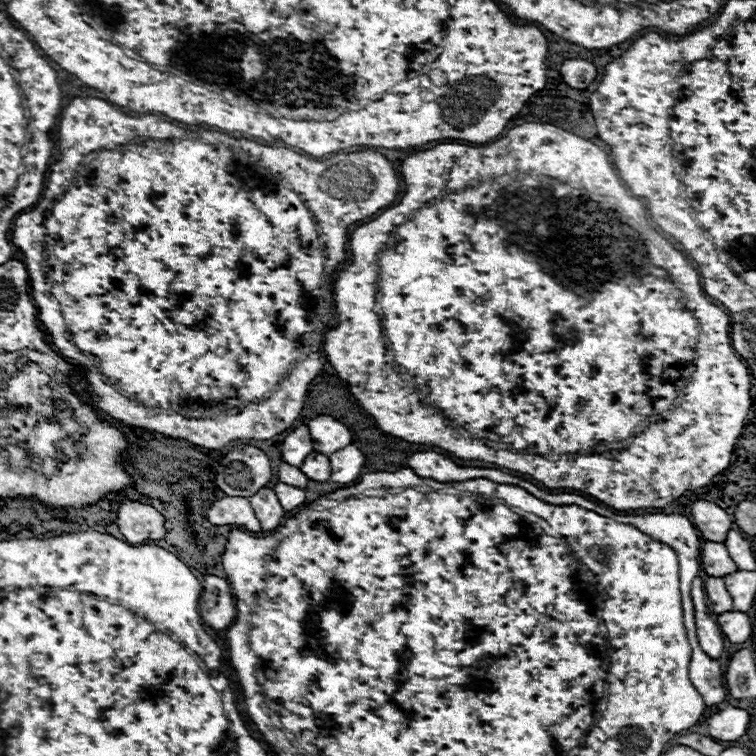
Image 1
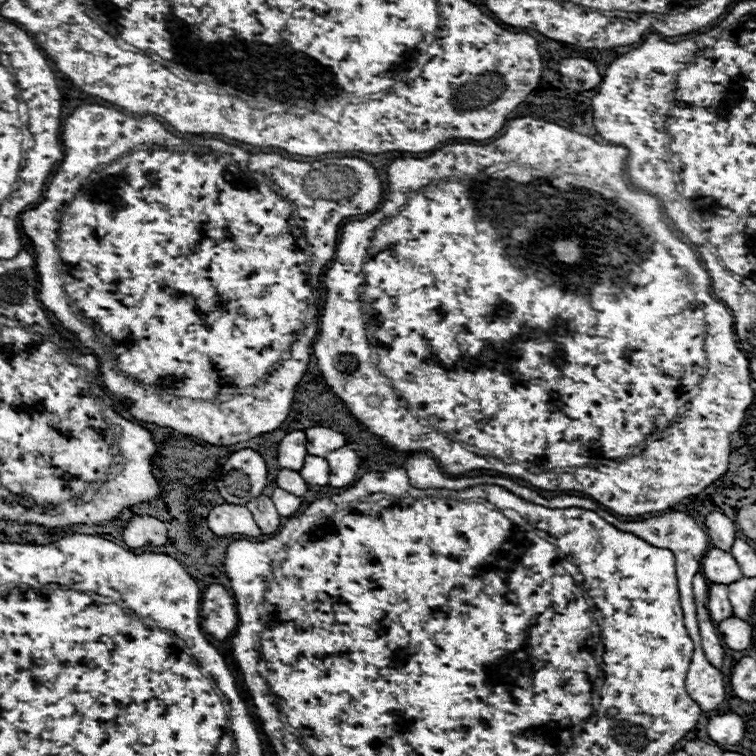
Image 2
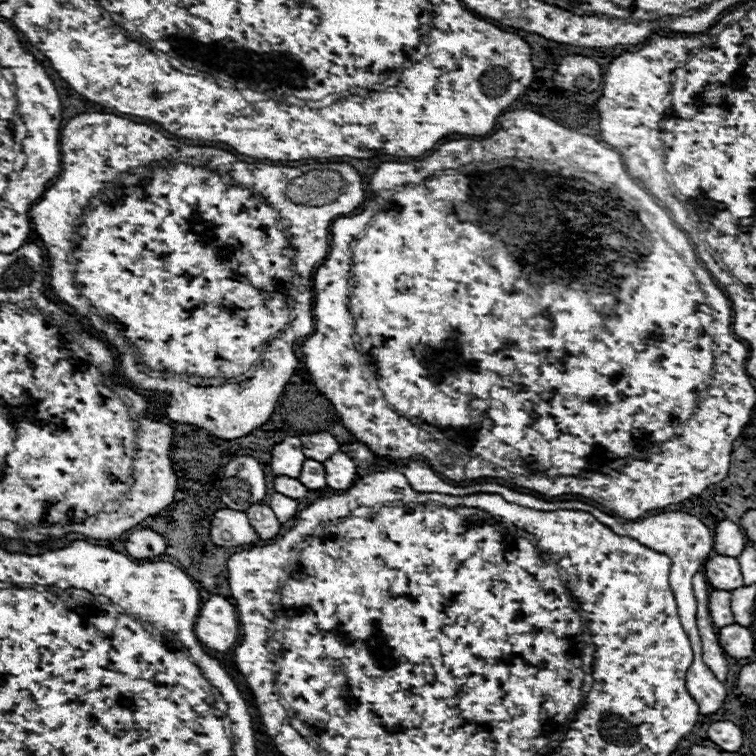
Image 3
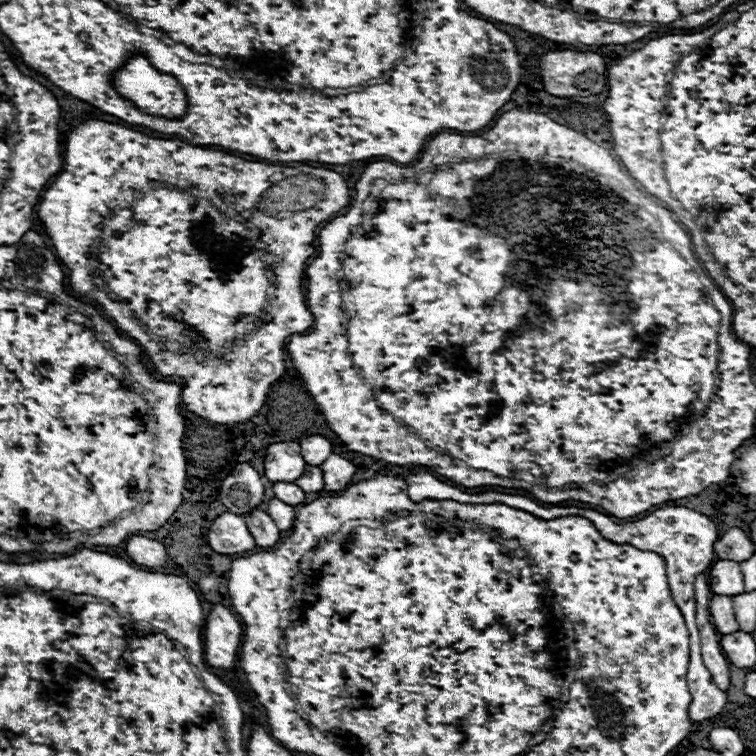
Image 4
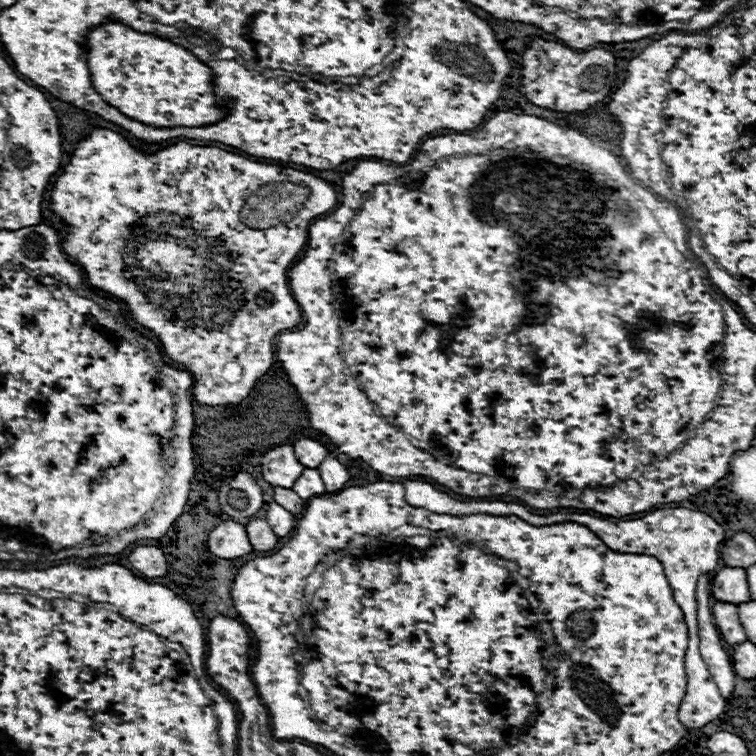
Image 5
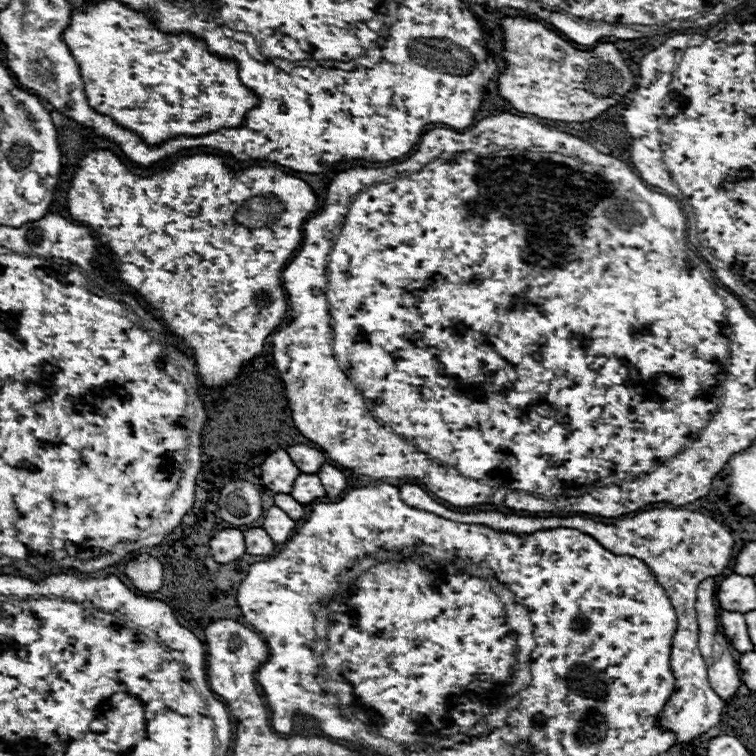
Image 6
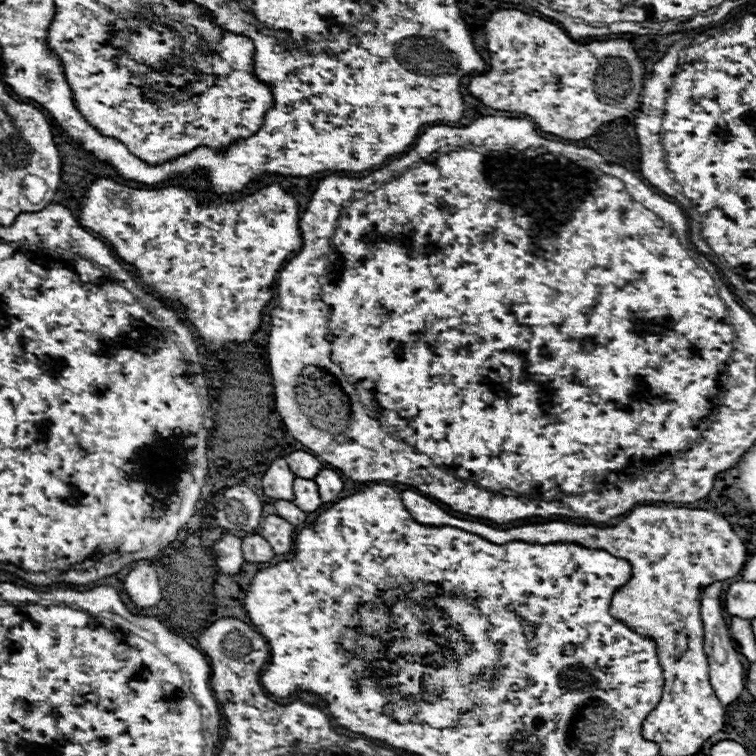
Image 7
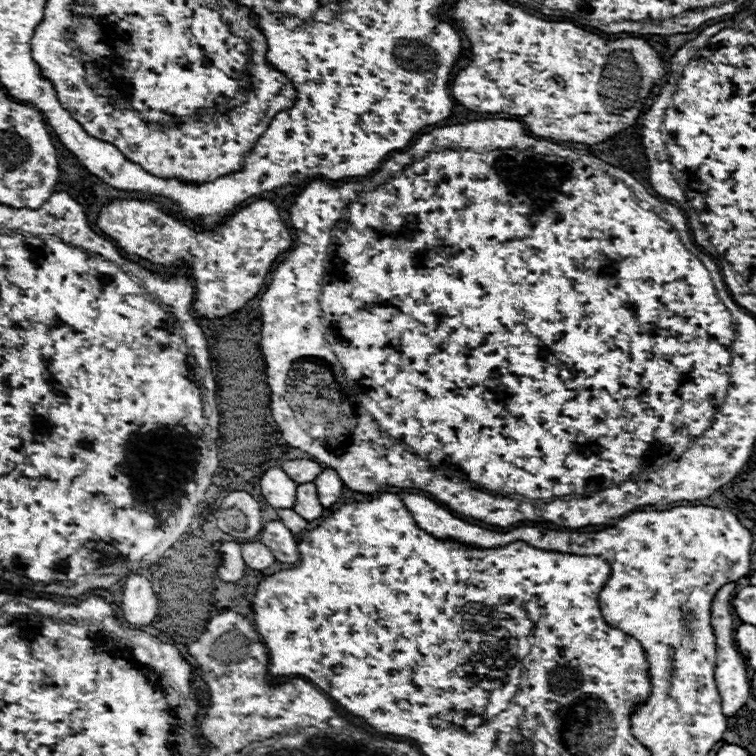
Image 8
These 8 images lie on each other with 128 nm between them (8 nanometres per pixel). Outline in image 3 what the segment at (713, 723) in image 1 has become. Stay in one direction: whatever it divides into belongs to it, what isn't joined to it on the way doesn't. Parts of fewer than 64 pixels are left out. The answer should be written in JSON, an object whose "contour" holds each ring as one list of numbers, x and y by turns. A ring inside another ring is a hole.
{"contour":[[730,720,710,724,708,738,724,752,736,752,742,746,742,730]]}

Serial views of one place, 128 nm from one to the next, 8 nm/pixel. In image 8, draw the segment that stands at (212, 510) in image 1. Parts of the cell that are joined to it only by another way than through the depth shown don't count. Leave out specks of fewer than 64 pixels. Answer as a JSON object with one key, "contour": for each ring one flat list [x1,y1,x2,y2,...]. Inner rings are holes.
{"contour":[[224,542,220,546,220,566,218,576,224,582,238,582,244,576,246,564,242,560,240,544,238,542]]}

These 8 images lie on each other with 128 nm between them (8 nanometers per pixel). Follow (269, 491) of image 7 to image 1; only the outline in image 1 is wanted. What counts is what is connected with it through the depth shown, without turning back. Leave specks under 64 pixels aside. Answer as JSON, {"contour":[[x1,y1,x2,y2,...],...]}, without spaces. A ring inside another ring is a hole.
{"contour":[[304,424,296,426,282,442,282,460,284,462,290,462,292,466,302,466,304,458,312,452,312,438,310,438,310,432]]}

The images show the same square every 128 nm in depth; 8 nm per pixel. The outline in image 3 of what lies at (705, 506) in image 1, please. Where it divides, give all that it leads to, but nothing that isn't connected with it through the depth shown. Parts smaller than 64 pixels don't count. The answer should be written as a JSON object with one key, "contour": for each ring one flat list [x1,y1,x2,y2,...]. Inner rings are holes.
{"contour":[[722,520,716,524,716,530,714,530,714,550,718,554,724,554,724,556,738,556,746,546,746,538,740,530,740,526,736,526,734,522,730,520]]}

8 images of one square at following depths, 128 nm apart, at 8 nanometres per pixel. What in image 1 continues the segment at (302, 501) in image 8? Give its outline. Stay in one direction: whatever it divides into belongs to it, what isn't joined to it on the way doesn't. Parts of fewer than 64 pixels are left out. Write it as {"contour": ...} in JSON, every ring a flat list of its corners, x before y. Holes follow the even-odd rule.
{"contour":[[314,452,310,454,310,458,306,458,306,462,302,464,302,472,316,482,328,482,330,480,330,460,326,454]]}

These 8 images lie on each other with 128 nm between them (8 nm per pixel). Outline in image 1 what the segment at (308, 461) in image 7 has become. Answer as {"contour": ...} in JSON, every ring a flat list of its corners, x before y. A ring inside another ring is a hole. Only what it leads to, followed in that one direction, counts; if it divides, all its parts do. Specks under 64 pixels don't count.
{"contour":[[316,416,306,422,312,434,314,450,320,454,332,454,342,446,352,444,352,432,340,420,332,416]]}

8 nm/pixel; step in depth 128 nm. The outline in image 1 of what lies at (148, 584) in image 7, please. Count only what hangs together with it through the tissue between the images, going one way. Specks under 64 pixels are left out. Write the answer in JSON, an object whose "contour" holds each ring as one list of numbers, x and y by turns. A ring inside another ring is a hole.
{"contour":[[124,500,118,508,118,528,130,544,158,540,166,536,164,516,150,504]]}

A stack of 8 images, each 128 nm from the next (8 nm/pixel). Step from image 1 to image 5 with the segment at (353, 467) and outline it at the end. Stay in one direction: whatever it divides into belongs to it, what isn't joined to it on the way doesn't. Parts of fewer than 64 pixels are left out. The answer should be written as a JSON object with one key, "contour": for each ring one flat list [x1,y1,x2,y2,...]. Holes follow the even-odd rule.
{"contour":[[334,456,324,458,324,462,318,466,318,472,322,476,322,482,326,486,328,492,338,492,344,488,344,484,350,480,350,472,348,468,338,462]]}

